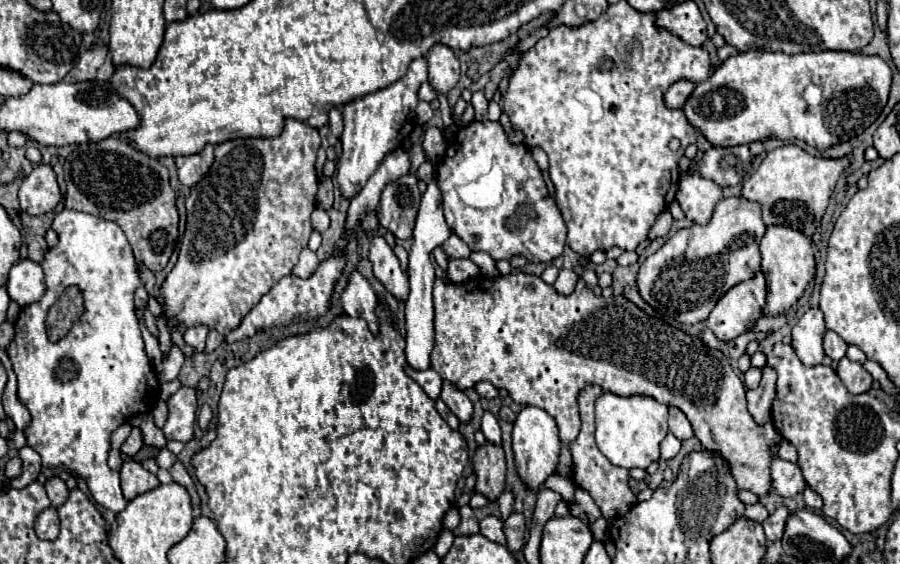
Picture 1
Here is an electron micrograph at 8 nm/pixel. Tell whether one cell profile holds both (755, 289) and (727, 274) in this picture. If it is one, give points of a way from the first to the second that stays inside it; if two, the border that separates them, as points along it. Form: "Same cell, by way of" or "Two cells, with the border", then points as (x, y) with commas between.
Two cells, with the border (704, 323), (709, 314), (711, 314), (711, 310), (724, 296), (724, 293), (729, 292), (731, 288), (741, 284), (741, 282), (752, 280), (761, 271)

